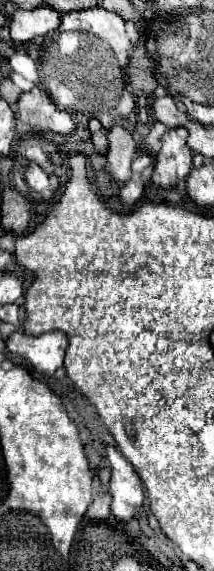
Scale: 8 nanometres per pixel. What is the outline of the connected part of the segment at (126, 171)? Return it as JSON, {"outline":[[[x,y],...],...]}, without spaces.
{"outline":[[[116,124],[108,132],[110,150],[108,150],[108,170],[118,182],[126,182],[132,176],[132,156],[136,154],[136,142],[132,138],[132,132],[124,126]]]}

